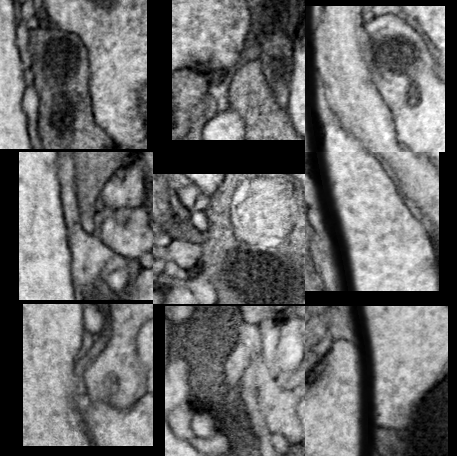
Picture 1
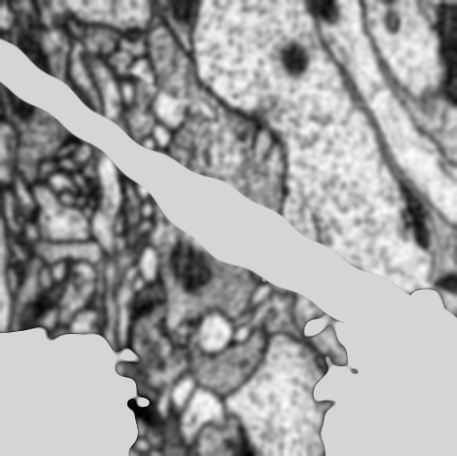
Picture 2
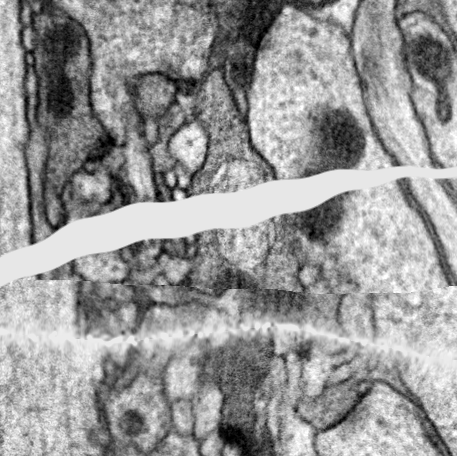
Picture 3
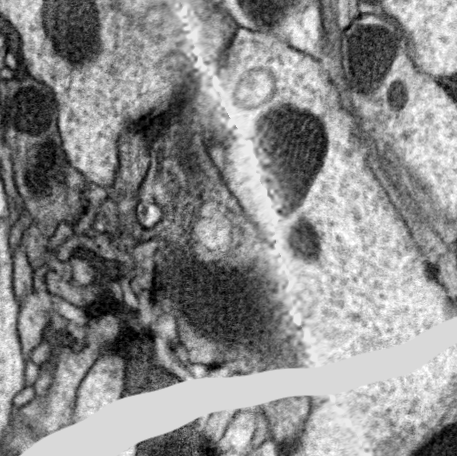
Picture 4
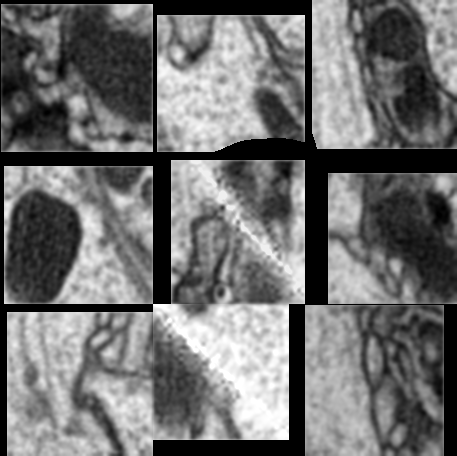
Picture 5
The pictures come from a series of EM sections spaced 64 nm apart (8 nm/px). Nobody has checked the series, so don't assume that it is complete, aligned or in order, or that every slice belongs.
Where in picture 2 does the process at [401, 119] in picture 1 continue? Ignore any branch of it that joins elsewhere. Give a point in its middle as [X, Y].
[417, 54]

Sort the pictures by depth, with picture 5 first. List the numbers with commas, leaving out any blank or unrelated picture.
5, 4, 1, 3, 2

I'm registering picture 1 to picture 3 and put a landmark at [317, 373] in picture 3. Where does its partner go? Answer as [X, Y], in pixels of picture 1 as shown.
[296, 337]

